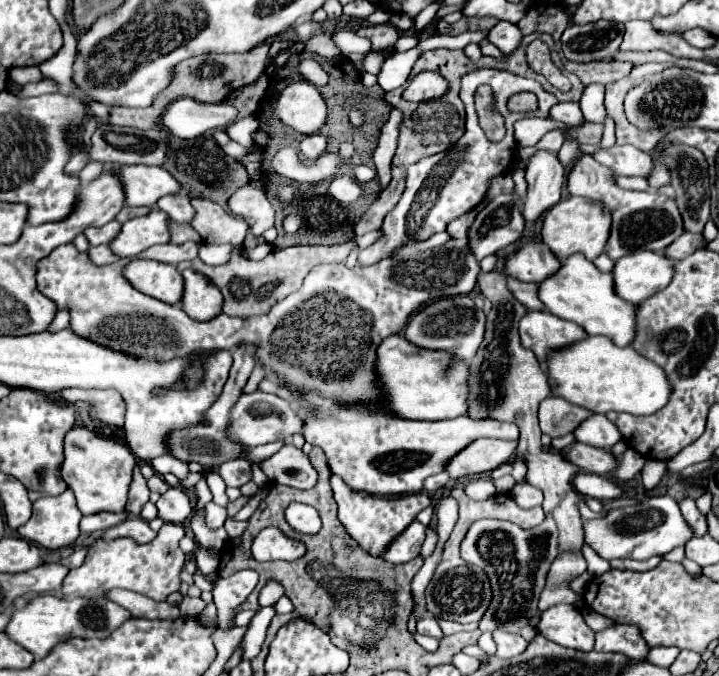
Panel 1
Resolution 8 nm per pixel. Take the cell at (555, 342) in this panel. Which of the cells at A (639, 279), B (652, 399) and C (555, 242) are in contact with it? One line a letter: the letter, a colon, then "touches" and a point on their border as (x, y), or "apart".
A: apart
B: touches (562, 346)
C: apart

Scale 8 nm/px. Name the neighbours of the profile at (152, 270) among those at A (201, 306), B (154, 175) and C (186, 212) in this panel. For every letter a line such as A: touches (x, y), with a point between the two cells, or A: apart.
A: touches (182, 287)
B: apart
C: apart

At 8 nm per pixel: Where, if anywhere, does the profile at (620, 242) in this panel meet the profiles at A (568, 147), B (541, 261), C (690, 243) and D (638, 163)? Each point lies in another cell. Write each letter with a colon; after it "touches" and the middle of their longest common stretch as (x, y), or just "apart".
A: touches (574, 160)
B: apart
C: touches (673, 241)
D: touches (604, 165)

